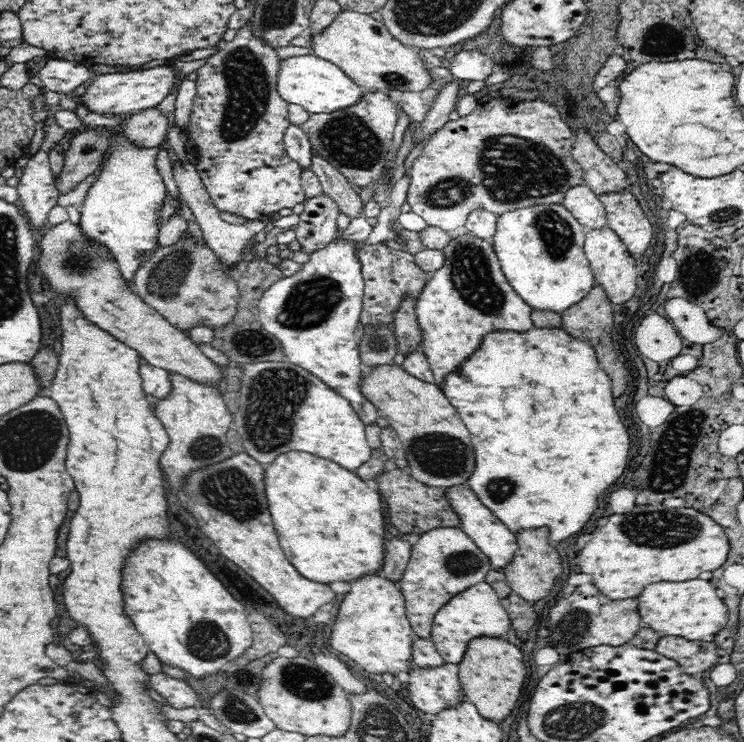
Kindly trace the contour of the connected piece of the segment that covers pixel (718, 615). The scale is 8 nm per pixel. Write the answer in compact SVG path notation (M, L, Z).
M700 578L686 582L656 582L644 588L644 592L638 596L638 602L642 622L660 632L662 637L672 634L690 641L712 642L716 632L720 632L728 620L728 610L720 596L716 596L716 588Z

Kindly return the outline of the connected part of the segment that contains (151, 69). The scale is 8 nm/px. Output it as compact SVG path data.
M154 63L132 72L114 72L94 75L88 82L81 102L96 114L132 115L134 112L154 108L172 92L175 83L175 68L168 63Z

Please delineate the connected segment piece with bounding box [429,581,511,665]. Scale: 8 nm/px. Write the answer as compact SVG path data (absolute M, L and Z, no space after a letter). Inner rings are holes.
M486 581L469 586L466 590L460 591L453 597L448 604L441 606L440 610L435 614L429 638L435 644L437 651L442 655L444 663L458 665L463 659L465 650L468 648L468 642L472 638L484 635L488 635L488 637L505 637L511 628L511 622L508 611L500 603L501 599Z

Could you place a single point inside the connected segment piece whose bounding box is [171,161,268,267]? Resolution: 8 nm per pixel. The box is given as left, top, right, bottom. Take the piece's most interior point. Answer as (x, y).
(228, 241)

